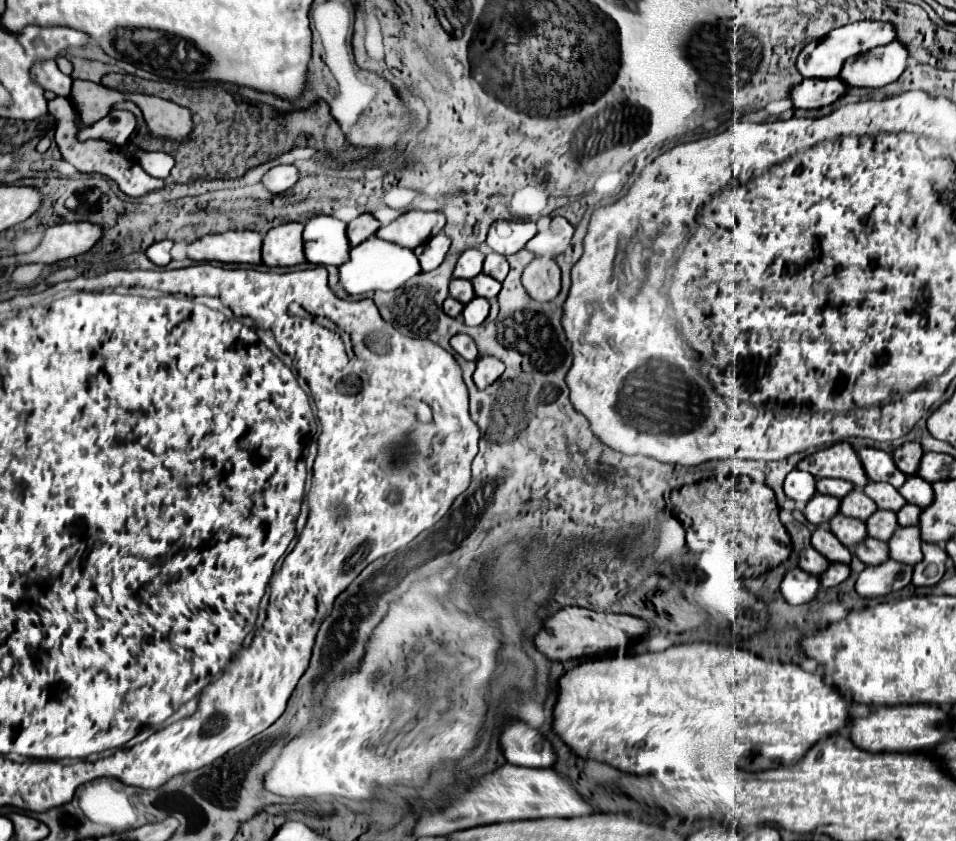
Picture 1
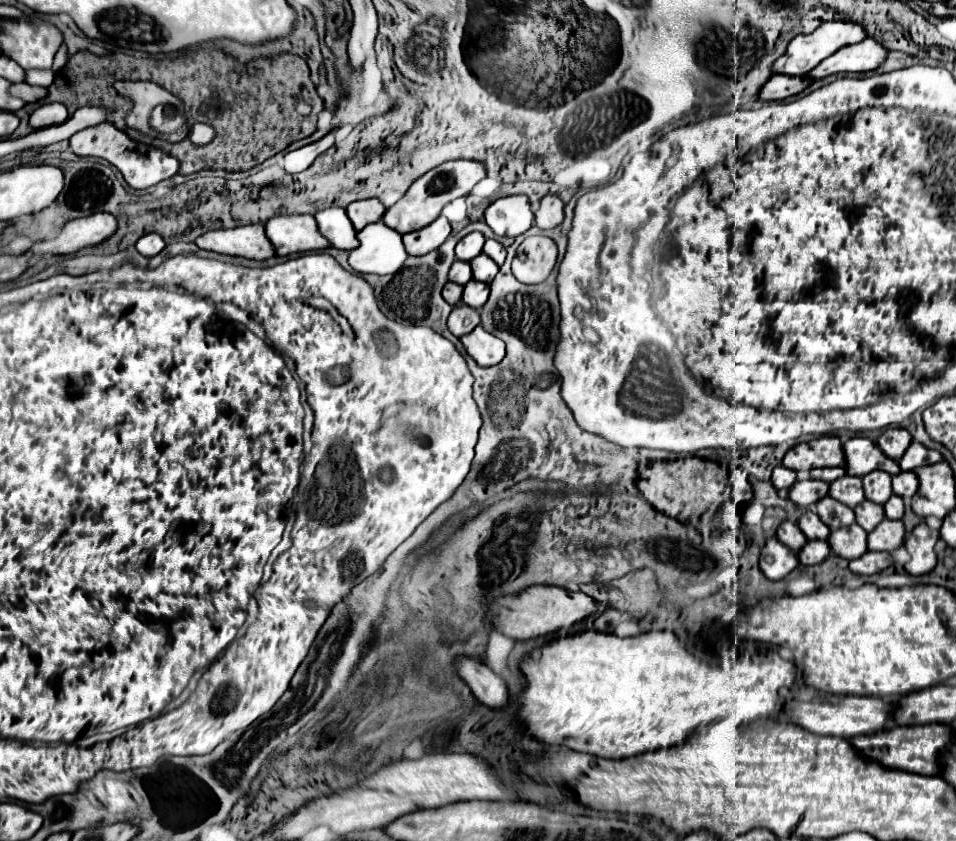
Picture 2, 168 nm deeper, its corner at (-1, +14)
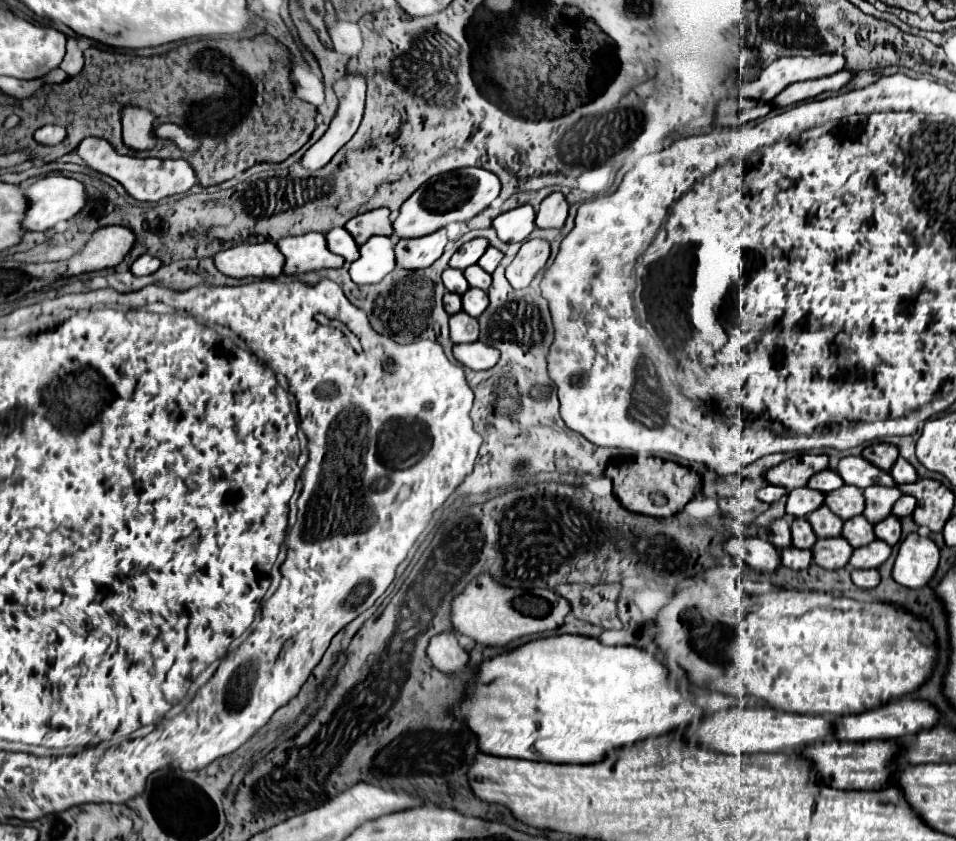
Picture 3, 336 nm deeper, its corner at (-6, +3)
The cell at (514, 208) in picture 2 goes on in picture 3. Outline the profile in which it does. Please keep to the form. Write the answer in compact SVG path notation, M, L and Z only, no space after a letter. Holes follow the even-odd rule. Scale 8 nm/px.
M520 205L512 211L498 215L492 227L498 231L498 237L506 243L510 241L526 241L534 229L534 209L532 205Z

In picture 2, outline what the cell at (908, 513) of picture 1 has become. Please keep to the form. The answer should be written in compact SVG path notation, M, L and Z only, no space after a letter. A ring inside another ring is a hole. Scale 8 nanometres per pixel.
M891 496L891 498L885 502L885 514L887 514L887 518L891 518L891 520L903 518L903 514L905 514L903 498L901 498L901 496Z

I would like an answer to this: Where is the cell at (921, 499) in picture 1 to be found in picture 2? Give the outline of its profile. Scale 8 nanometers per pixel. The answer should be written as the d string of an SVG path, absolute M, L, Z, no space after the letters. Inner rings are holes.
M901 472L901 474L893 476L893 492L897 496L911 498L911 496L915 496L917 488L919 488L919 482L917 482L915 472Z

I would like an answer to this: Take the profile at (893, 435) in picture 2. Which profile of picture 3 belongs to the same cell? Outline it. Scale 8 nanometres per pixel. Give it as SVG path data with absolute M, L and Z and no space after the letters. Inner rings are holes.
M874 443L862 451L862 457L878 469L888 471L894 465L894 459L898 459L898 449L890 443Z

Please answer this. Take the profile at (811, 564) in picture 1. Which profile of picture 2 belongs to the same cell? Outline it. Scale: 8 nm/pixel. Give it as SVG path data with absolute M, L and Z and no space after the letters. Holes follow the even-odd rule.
M783 522L779 528L777 528L777 538L789 546L793 552L799 552L805 544L807 544L807 538L805 534L801 534L799 526L793 524L793 522Z

